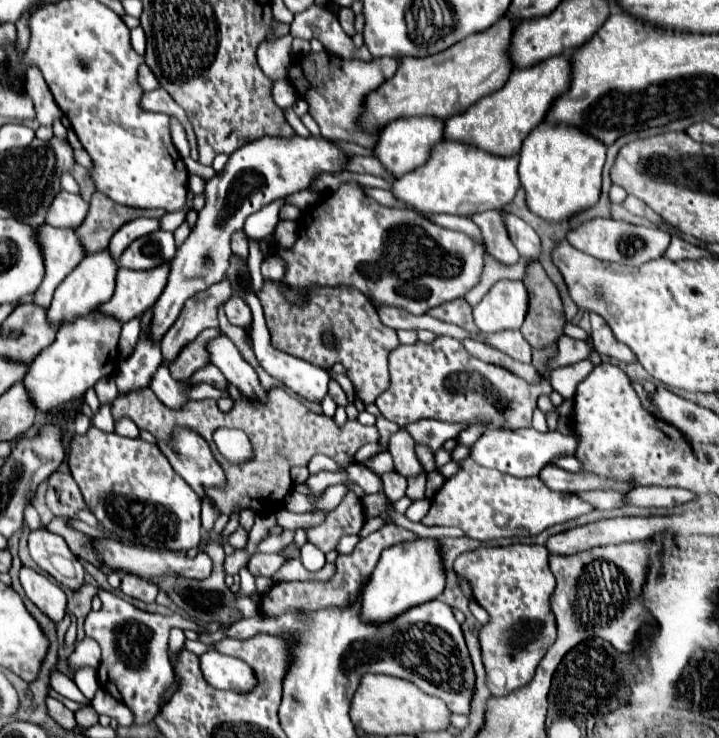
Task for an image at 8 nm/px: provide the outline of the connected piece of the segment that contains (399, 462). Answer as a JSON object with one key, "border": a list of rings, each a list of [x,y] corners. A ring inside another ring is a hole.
{"border":[[[402,428],[390,437],[388,451],[394,457],[394,468],[404,477],[414,477],[424,473],[424,465],[416,455],[416,443]]]}

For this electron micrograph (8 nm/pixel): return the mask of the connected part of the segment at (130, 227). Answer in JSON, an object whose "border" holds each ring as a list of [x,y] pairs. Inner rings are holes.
{"border":[[[144,217],[134,219],[134,221],[122,225],[122,227],[114,233],[114,237],[110,239],[110,245],[108,245],[108,251],[110,251],[110,257],[114,259],[114,263],[118,263],[122,251],[126,251],[126,247],[128,247],[134,239],[138,239],[138,237],[142,237],[142,235],[148,235],[148,233],[152,233],[152,231],[158,231],[158,229],[160,229],[158,219],[144,219]]]}

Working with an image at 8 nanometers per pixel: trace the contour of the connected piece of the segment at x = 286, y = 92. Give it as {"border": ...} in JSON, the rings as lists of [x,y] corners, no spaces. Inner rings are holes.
{"border":[[[282,79],[282,81],[276,81],[274,87],[272,87],[272,97],[274,97],[274,103],[282,109],[286,107],[292,107],[294,101],[298,99],[298,93],[296,89],[292,87],[292,83],[288,79]]]}

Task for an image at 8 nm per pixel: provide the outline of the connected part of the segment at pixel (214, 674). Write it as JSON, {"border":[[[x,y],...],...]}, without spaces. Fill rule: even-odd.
{"border":[[[206,651],[200,655],[200,669],[204,679],[216,689],[250,691],[256,685],[254,671],[244,661],[218,651]]]}

